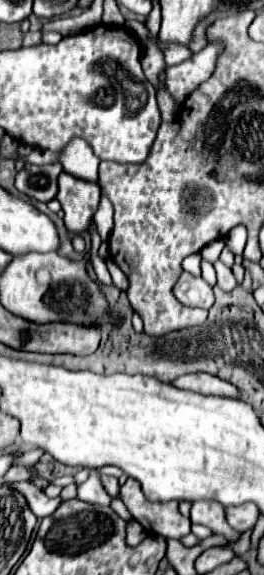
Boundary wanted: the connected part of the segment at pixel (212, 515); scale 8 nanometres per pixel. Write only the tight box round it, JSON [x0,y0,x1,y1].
[190,500,240,542]

